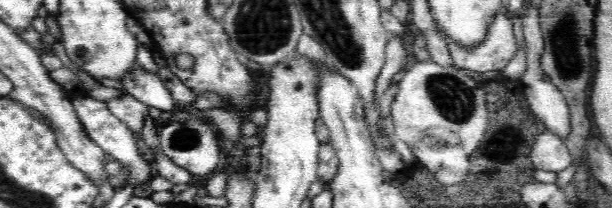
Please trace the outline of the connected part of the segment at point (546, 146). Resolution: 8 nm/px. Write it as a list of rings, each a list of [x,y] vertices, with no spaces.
[[[549,129],[536,137],[529,156],[536,169],[556,173],[570,167],[573,161],[564,140]]]

